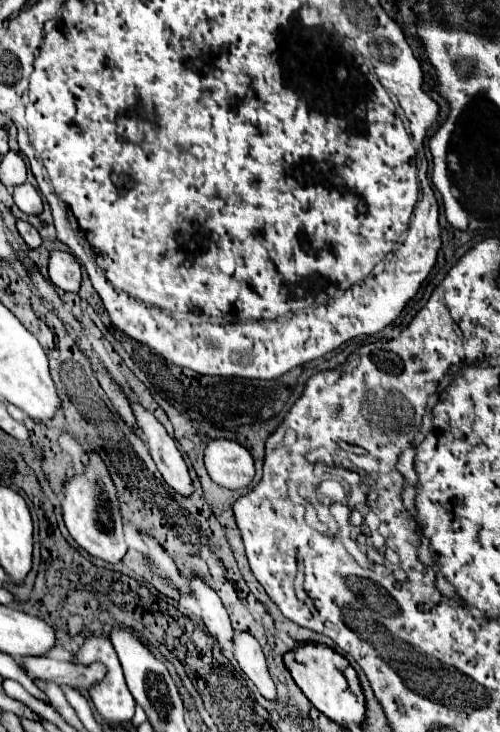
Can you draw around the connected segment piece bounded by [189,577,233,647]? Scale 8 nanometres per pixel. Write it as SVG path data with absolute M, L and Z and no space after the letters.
M197 577L189 579L189 587L193 587L193 595L197 597L197 601L203 609L203 619L205 619L209 635L215 637L215 641L221 647L231 643L233 641L233 627L231 627L229 615L221 603L221 599L217 597L217 593L211 587L207 587L203 581L199 581Z

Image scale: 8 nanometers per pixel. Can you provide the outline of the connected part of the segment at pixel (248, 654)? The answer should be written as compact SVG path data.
M243 633L241 637L235 637L233 649L235 649L235 659L237 659L241 671L255 683L257 691L267 701L275 703L277 701L275 683L267 671L267 663L265 663L265 657L261 653L259 643L253 637L249 637L247 633Z

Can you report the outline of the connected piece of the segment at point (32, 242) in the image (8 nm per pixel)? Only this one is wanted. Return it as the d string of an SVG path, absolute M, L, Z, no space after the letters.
M17 221L17 231L19 235L23 237L23 241L31 247L31 249L37 249L41 247L41 237L37 233L37 229L33 225L29 225L27 221Z

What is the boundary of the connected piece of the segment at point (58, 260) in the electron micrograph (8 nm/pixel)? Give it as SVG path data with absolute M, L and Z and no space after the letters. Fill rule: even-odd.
M51 251L49 259L49 277L55 287L77 293L81 287L81 265L71 253Z

